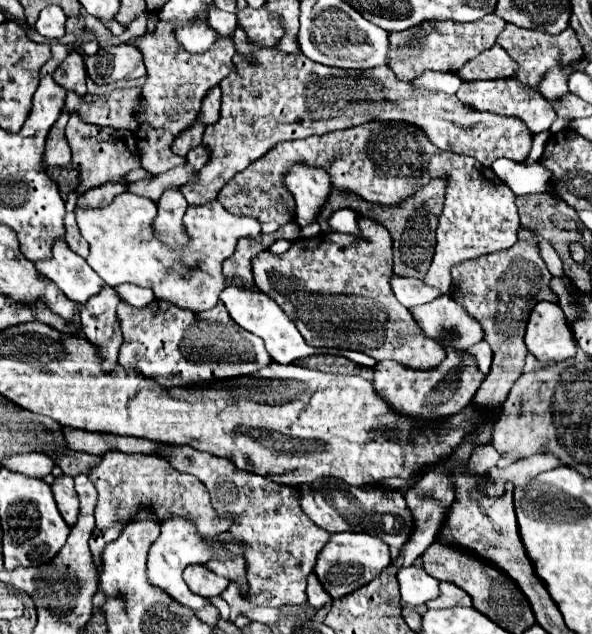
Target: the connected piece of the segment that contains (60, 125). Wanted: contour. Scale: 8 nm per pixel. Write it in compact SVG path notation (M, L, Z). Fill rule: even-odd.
M62 113L60 119L54 123L54 127L48 133L46 149L44 149L44 165L46 167L52 167L52 165L64 167L70 163L70 147L68 147L68 141L64 137L66 123L68 123L68 115Z

